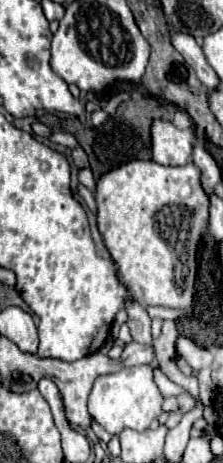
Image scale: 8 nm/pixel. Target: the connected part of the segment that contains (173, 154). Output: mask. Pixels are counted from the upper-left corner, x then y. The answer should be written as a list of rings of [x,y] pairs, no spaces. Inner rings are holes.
[[[167,120],[151,124],[151,158],[163,166],[183,166],[191,162],[194,132],[179,130]]]

